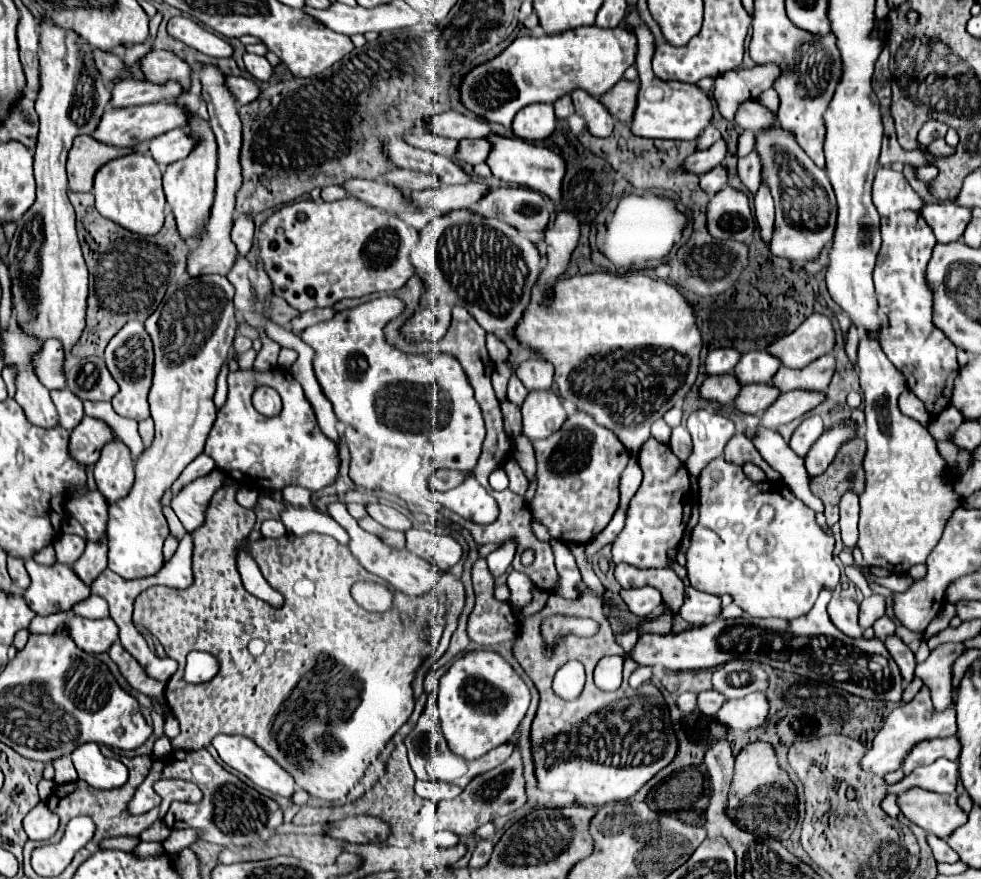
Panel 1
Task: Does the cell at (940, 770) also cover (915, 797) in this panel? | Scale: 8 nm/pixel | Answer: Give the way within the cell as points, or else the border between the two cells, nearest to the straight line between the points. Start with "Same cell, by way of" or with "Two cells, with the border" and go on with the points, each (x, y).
Two cells, with the border (897, 795), (903, 794), (908, 788), (911, 787), (923, 788), (940, 794), (955, 794)

